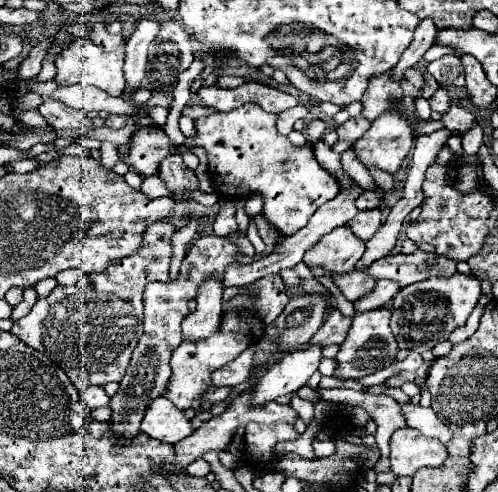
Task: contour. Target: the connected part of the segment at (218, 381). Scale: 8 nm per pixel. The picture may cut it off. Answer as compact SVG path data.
M249 346L239 358L235 358L235 360L229 362L227 366L215 370L213 376L211 376L213 386L237 386L237 384L245 382L245 380L249 378L251 360L253 360L253 350L255 350L255 346Z

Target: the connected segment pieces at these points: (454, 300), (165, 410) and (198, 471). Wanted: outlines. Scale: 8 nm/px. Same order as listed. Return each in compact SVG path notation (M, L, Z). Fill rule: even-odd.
M455 274L451 278L429 278L425 282L415 282L401 288L393 298L391 310L391 330L395 334L397 346L401 350L415 350L419 354L433 350L437 342L447 340L455 328L467 322L479 296L481 280L465 274Z
M167 398L151 400L141 422L141 430L151 438L157 438L167 444L175 444L195 432L191 420L185 418L183 410L167 402Z
M199 458L199 460L195 460L195 464L191 464L185 470L185 474L189 474L189 476L207 476L209 474L209 464L203 458Z

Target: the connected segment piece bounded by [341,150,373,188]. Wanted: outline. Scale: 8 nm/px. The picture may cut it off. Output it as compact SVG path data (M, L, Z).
M347 150L347 152L341 154L341 158L343 158L341 166L347 168L347 174L351 174L351 180L353 180L353 182L359 182L359 186L371 188L373 178L371 178L369 170L355 158L355 154L351 154L351 150Z

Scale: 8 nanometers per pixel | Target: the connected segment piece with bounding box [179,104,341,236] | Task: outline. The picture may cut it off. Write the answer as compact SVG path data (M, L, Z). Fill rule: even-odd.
M245 104L231 112L215 112L195 120L197 134L189 140L189 146L181 146L179 152L187 152L191 146L201 146L209 156L209 174L215 180L217 194L225 200L241 200L251 194L263 196L263 216L283 234L291 236L303 228L315 214L319 204L333 200L341 186L319 166L313 156L311 144L301 148L293 146L275 128L277 114L265 112L257 104Z

